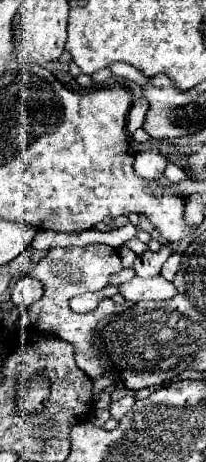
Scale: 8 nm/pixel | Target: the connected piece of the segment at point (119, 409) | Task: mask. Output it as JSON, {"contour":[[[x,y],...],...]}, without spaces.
{"contour":[[[125,395],[123,399],[119,399],[119,401],[115,401],[115,403],[111,403],[111,407],[109,407],[109,413],[111,413],[111,419],[115,419],[115,421],[119,421],[129,409],[131,409],[131,405],[133,405],[133,401],[135,401],[135,397],[133,395]]]}

